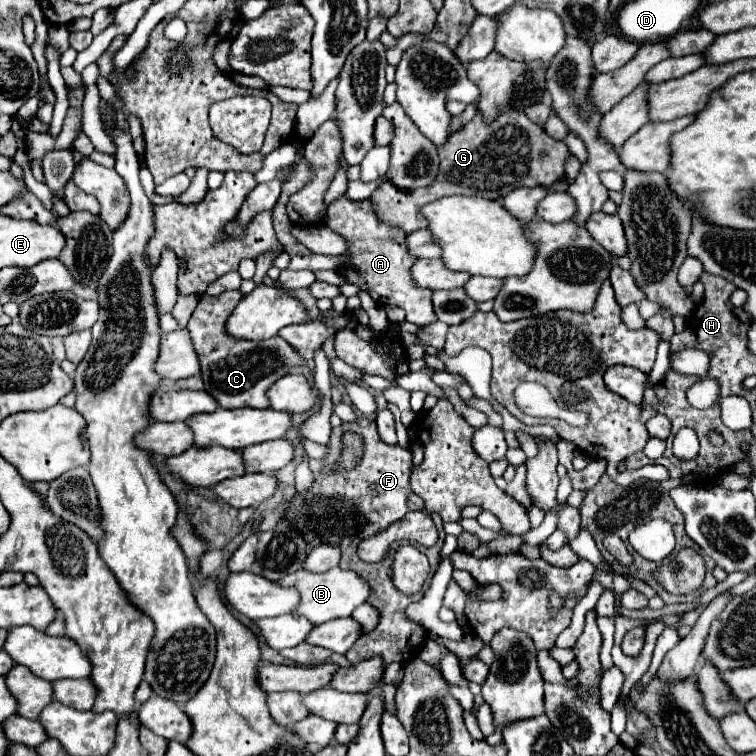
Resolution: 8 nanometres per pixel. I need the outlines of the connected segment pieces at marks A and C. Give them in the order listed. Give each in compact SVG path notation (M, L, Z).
M346 197L336 199L328 207L328 227L346 239L348 251L342 255L344 265L338 267L338 273L352 285L366 291L380 307L394 305L406 311L406 321L418 323L418 325L430 325L436 319L436 313L432 309L432 291L420 289L410 279L410 267L416 261L412 255L408 255L406 249L406 235L404 231L396 227L388 227L378 221L374 207L370 201L350 201Z
M228 291L222 293L220 297L202 295L198 307L190 317L188 331L200 361L204 389L218 401L218 405L224 409L236 407L266 409L270 405L266 397L268 385L298 369L302 365L302 359L282 337L270 337L266 341L240 341L230 337L224 331L224 321L228 319L228 315L232 313L240 299L242 299L240 291Z

